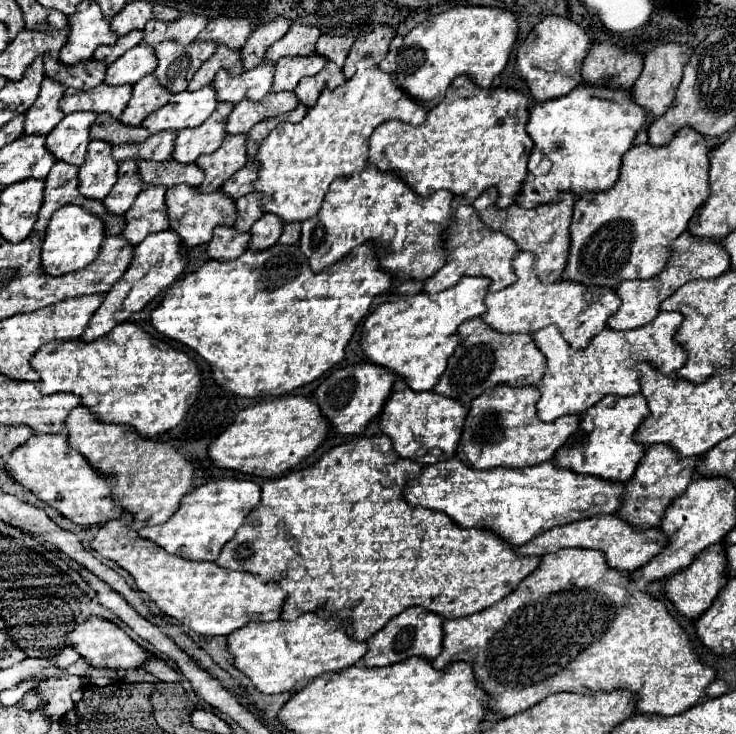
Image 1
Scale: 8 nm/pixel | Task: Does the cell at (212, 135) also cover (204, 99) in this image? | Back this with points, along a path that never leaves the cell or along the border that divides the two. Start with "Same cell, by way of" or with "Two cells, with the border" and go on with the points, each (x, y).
Two cells, with the border (176, 132), (201, 127), (202, 123), (214, 112), (218, 102)

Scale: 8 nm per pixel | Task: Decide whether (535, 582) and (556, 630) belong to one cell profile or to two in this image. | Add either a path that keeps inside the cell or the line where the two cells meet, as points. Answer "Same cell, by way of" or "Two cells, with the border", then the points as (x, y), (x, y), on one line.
Same cell, by way of (545, 606)

